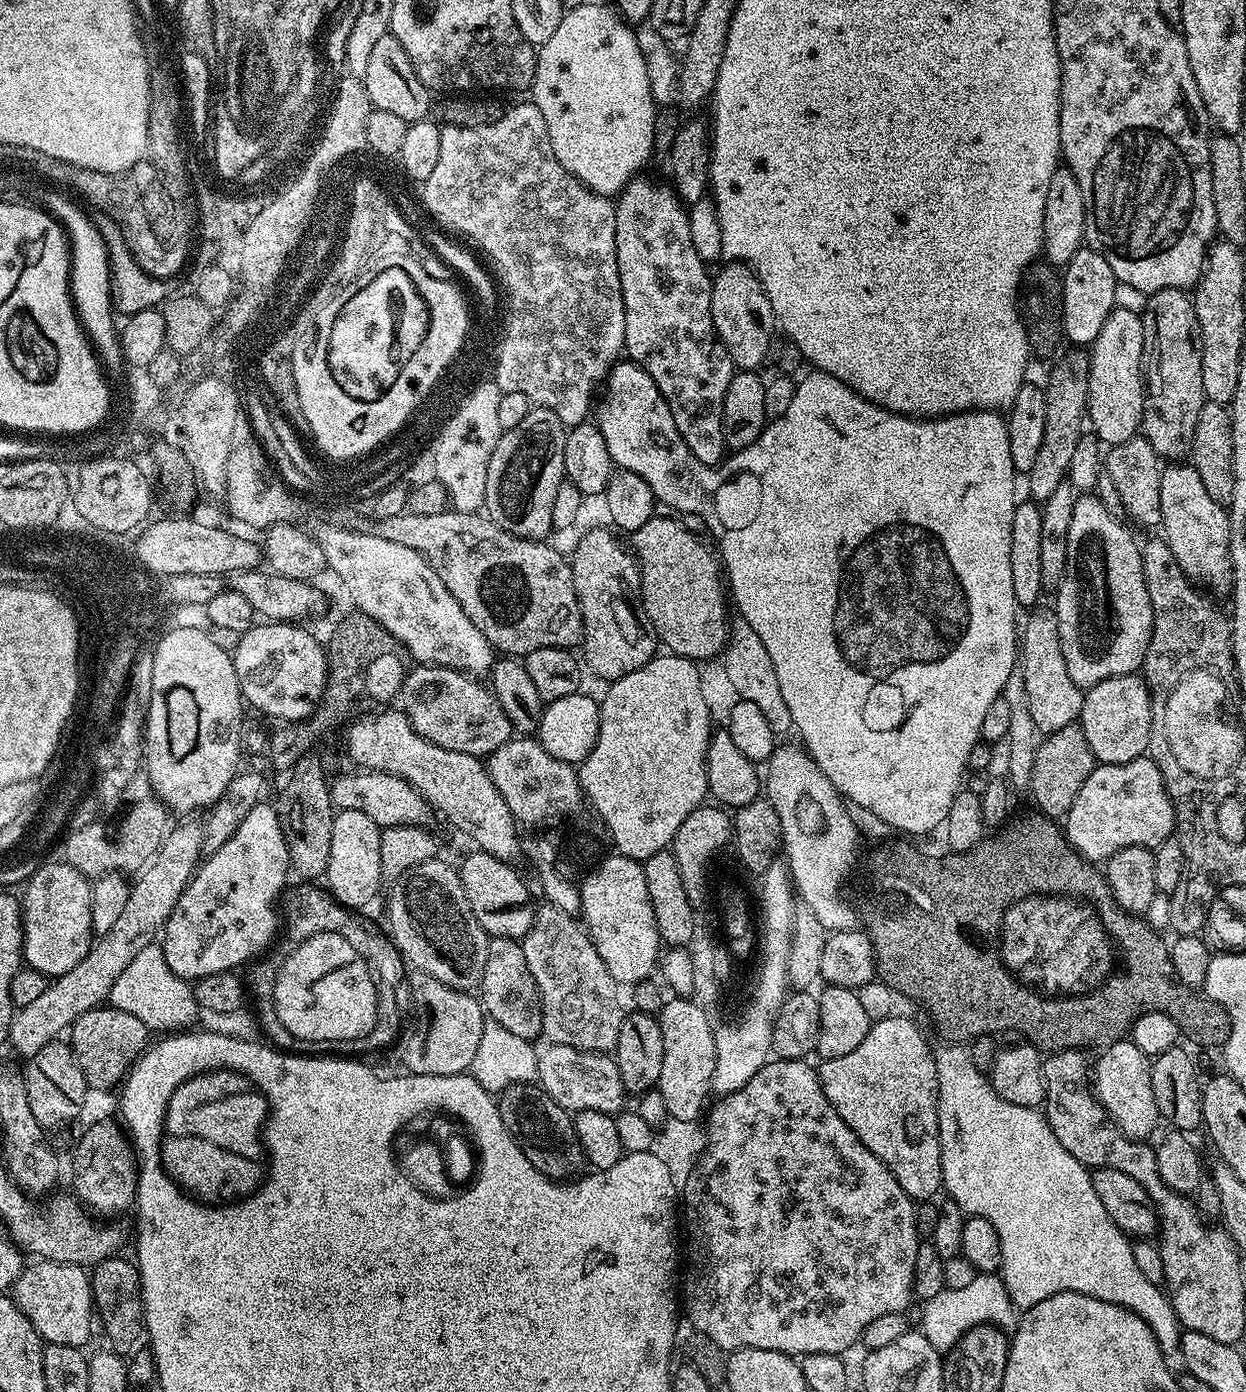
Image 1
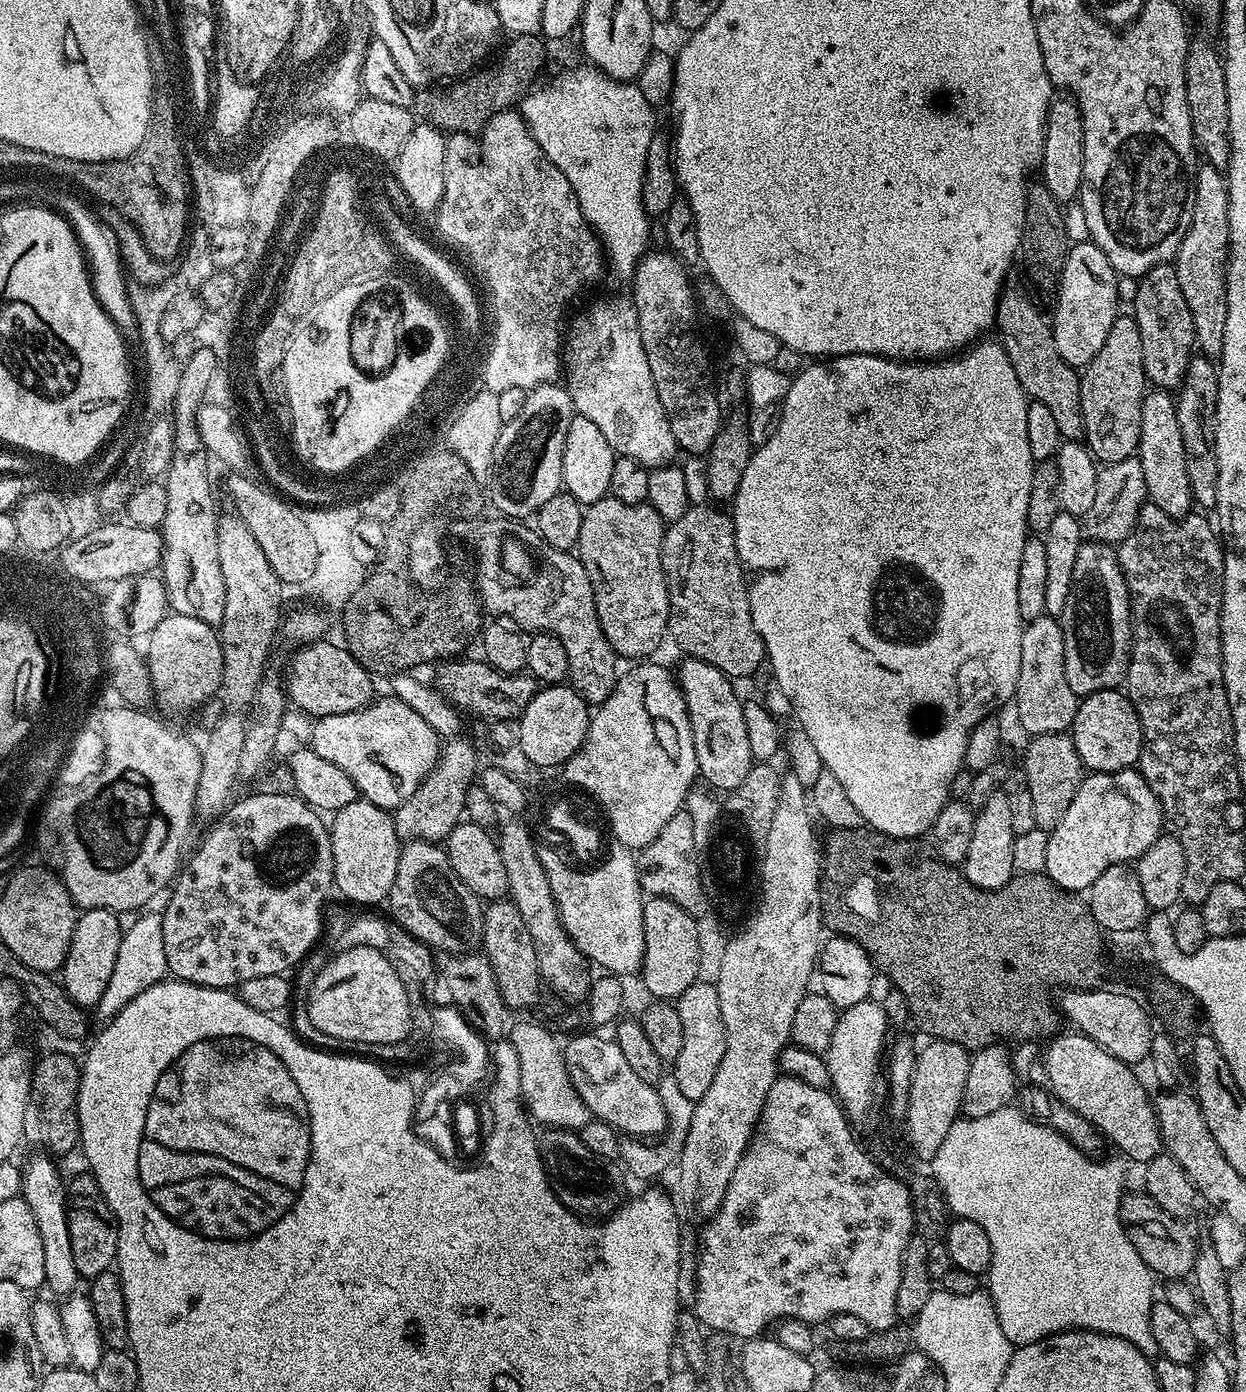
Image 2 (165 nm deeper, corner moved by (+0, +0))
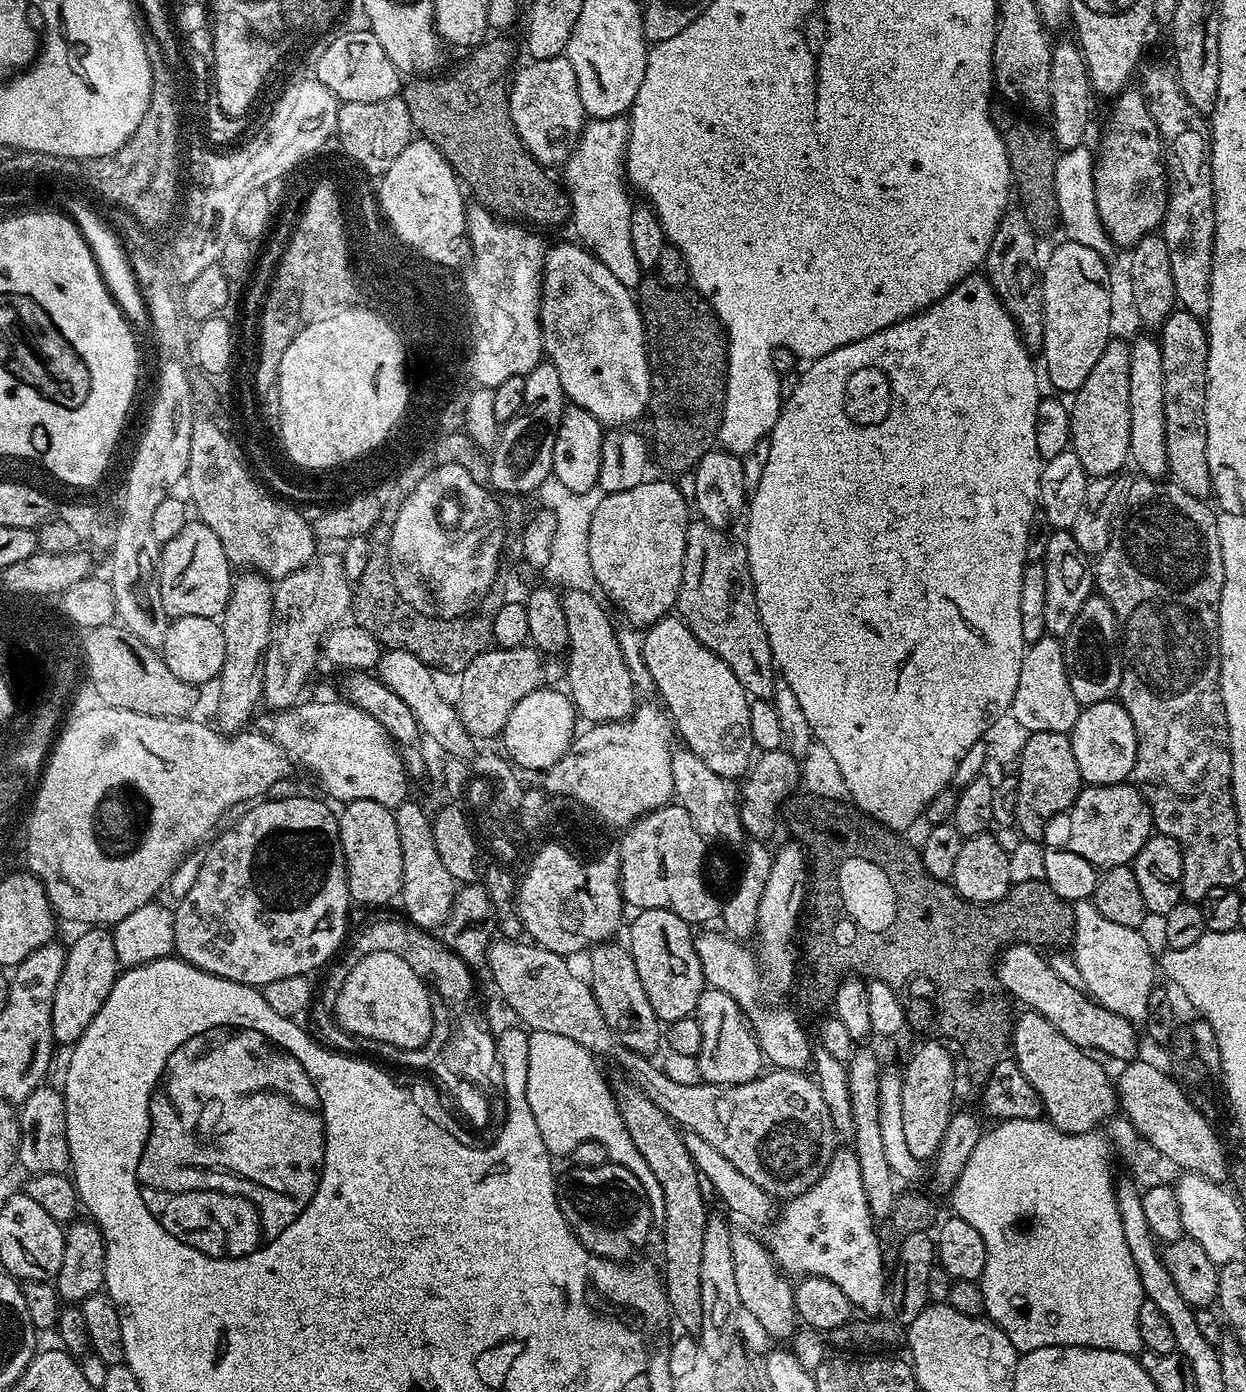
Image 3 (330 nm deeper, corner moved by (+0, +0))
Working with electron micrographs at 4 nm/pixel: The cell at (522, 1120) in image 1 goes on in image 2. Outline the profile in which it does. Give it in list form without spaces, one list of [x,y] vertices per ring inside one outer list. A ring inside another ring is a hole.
[[[548,1128],[541,1131],[538,1147],[552,1191],[573,1214],[581,1218],[603,1218],[612,1215],[620,1207],[626,1196],[624,1184],[620,1181],[621,1169],[616,1169],[615,1163],[605,1163],[599,1156],[586,1150],[575,1131],[567,1128]]]

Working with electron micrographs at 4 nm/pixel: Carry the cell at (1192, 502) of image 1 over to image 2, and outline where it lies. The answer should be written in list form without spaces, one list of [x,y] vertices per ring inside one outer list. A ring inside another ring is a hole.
[[[1148,390],[1142,402],[1142,430],[1138,459],[1142,478],[1146,478],[1148,500],[1171,516],[1186,516],[1193,511],[1190,474],[1186,474],[1186,446],[1182,446],[1182,430],[1178,430],[1178,410],[1173,393],[1168,390]]]

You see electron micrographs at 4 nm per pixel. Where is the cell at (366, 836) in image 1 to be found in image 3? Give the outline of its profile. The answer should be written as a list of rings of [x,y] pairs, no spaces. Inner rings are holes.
[[[350,800],[339,813],[340,841],[348,867],[348,894],[360,904],[395,901],[402,886],[402,842],[398,842],[395,811],[378,802]]]

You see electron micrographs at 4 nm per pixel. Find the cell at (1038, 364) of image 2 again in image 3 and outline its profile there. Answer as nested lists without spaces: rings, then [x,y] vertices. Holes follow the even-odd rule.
[[[1012,206],[1005,209],[995,228],[994,238],[991,239],[984,270],[996,296],[1011,314],[1020,332],[1020,339],[1029,351],[1036,352],[1043,347],[1044,341],[1043,279],[1036,236],[1031,224],[1031,219],[1022,208]]]

